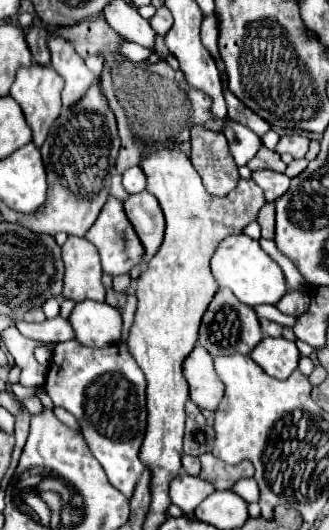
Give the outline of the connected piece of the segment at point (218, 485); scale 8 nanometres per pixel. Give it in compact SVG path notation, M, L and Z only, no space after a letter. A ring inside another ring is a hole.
M203 454L199 458L203 464L199 476L203 480L211 482L215 486L215 490L229 490L237 480L253 476L253 466L249 462L241 462L239 466L229 466L213 454Z

